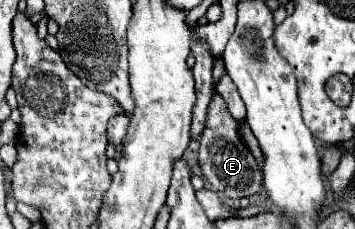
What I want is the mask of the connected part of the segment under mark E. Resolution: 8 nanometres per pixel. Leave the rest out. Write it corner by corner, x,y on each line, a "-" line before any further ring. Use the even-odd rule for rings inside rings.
214,94
214,98
208,106
206,128
202,132
202,142
200,142
200,168
204,172
204,178
212,184
212,190
230,200
254,196
262,188
262,172
258,170
256,158
246,148
238,128
240,126
230,116
226,102
220,98
220,94

